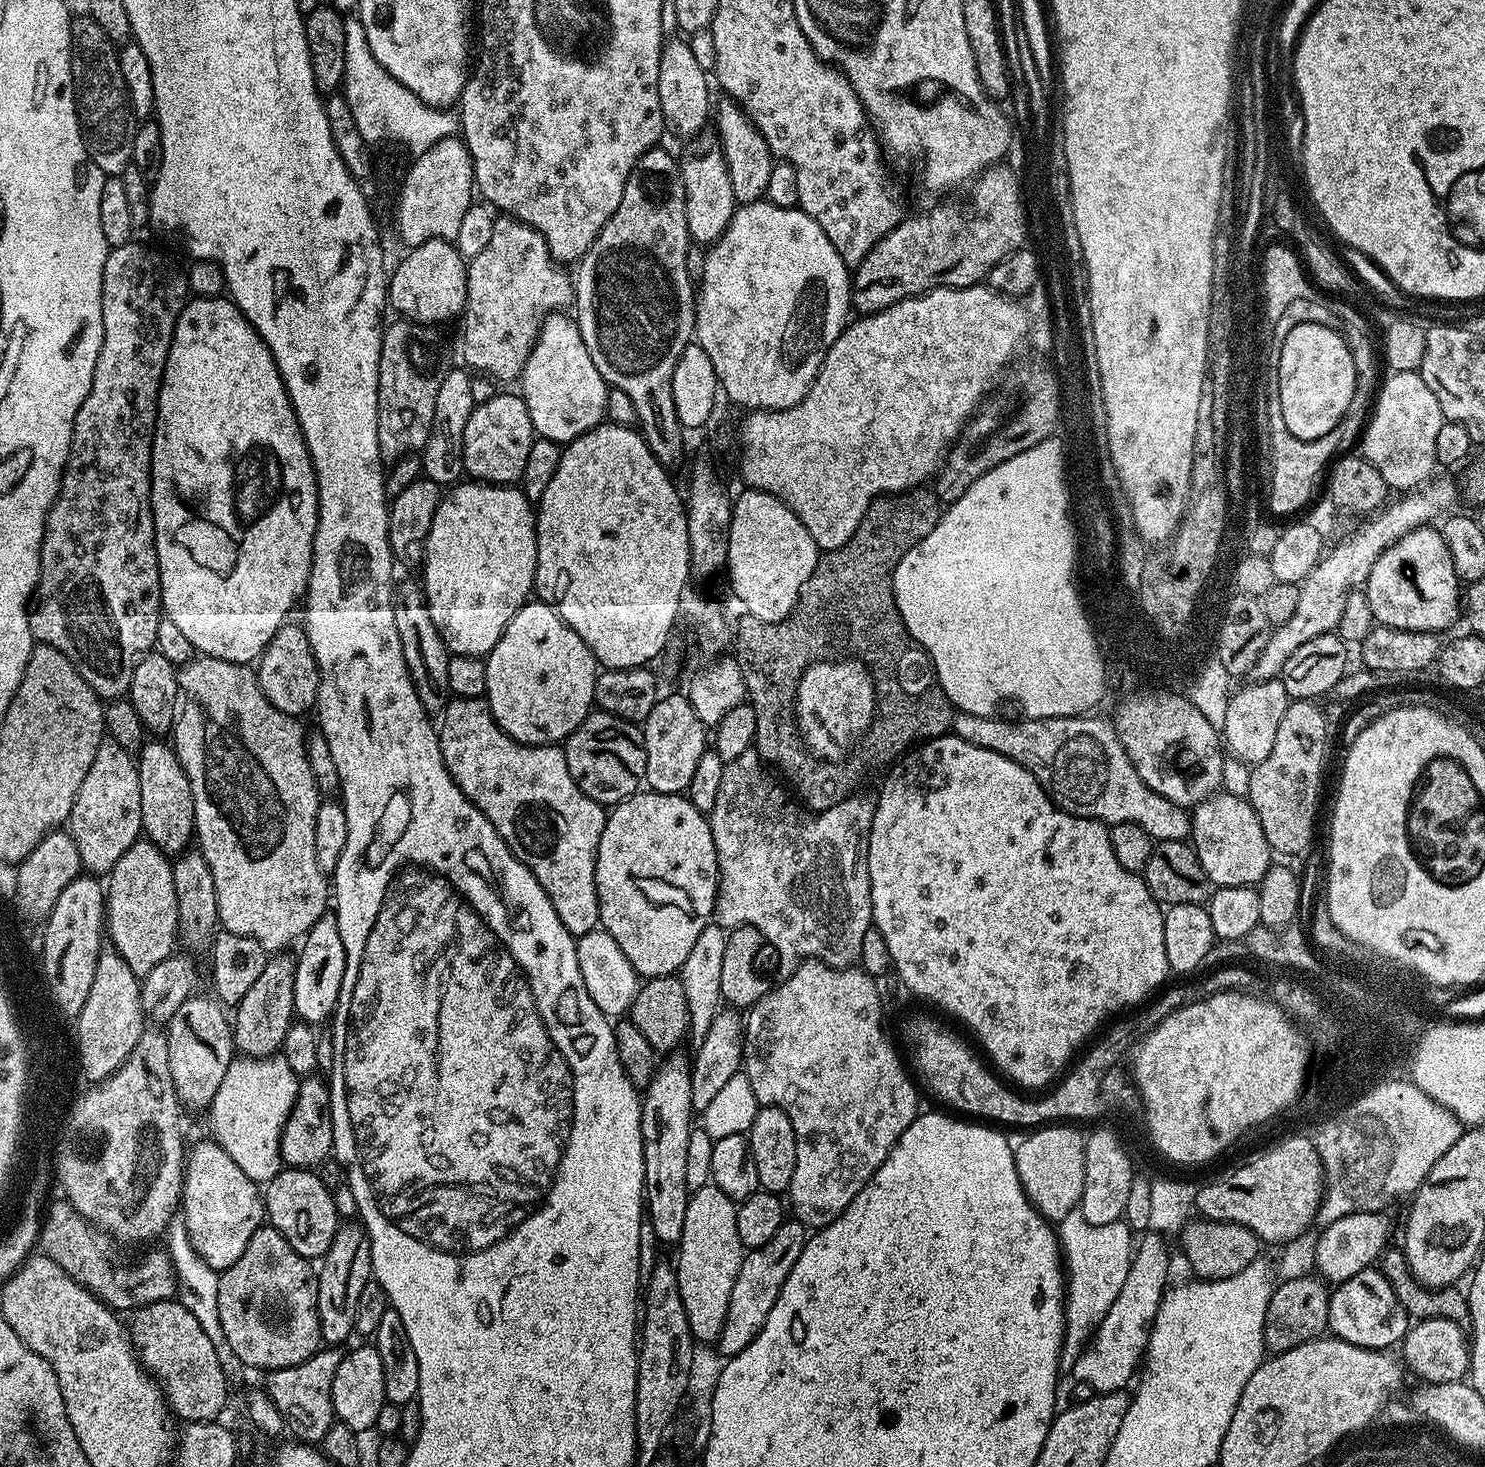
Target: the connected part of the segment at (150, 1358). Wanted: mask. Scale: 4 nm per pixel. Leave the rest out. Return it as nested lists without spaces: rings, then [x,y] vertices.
[[[179,1299],[159,1300],[153,1304],[146,1304],[131,1313],[130,1339],[132,1347],[143,1367],[147,1369],[153,1380],[160,1385],[168,1401],[169,1409],[187,1423],[215,1421],[224,1408],[228,1398],[228,1384],[220,1363],[222,1358],[216,1355],[210,1338],[203,1333],[198,1318],[180,1304]]]

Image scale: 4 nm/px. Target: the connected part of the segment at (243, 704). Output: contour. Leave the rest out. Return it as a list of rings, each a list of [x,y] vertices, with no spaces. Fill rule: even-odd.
[[[203,654],[183,665],[178,672],[180,695],[178,711],[170,733],[171,743],[176,750],[182,770],[186,770],[186,778],[190,778],[190,790],[194,794],[194,833],[198,850],[206,858],[206,866],[210,866],[210,874],[214,874],[214,890],[218,898],[218,924],[223,931],[242,934],[246,938],[254,938],[270,954],[280,954],[287,944],[292,944],[305,937],[308,931],[330,908],[330,880],[321,872],[314,846],[314,824],[318,818],[318,810],[322,803],[322,793],[316,786],[316,779],[310,770],[306,732],[300,729],[301,721],[295,716],[287,716],[278,710],[266,698],[260,688],[257,673],[247,664],[235,664],[222,658],[214,658]]]

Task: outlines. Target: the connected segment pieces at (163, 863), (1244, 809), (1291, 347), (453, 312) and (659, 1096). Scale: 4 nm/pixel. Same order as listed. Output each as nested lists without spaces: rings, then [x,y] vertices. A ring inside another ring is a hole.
[[[141,838],[118,858],[118,862],[112,867],[106,876],[106,936],[110,939],[111,947],[115,948],[126,963],[133,970],[136,977],[142,978],[158,962],[162,962],[167,956],[173,955],[175,944],[178,944],[178,894],[174,890],[174,878],[172,877],[172,860],[157,844],[147,838]]]
[[[1221,790],[1215,796],[1207,796],[1201,804],[1191,809],[1190,819],[1192,821],[1190,843],[1196,849],[1196,856],[1202,862],[1202,870],[1206,870],[1208,881],[1213,886],[1225,888],[1259,885],[1266,870],[1274,863],[1274,853],[1266,842],[1266,834],[1262,834],[1262,822],[1258,822],[1258,814],[1254,814],[1251,804],[1243,795],[1235,796],[1232,792]]]
[[[1295,324],[1282,343],[1278,383],[1282,415],[1294,438],[1313,440],[1335,433],[1356,389],[1354,358],[1343,335],[1327,324]]]
[[[450,240],[422,242],[417,248],[408,248],[400,265],[391,269],[388,280],[387,303],[397,308],[401,317],[417,324],[441,326],[447,320],[461,315],[468,297],[468,265],[464,255]]]
[[[677,1050],[671,1054],[665,1055],[659,1061],[655,1074],[652,1076],[652,1081],[649,1082],[647,1088],[642,1092],[642,1103],[640,1105],[640,1117],[642,1118],[642,1150],[644,1151],[644,1203],[646,1205],[646,1224],[647,1227],[652,1227],[652,1232],[664,1244],[679,1245],[682,1238],[682,1222],[686,1222],[686,1206],[690,1190],[686,1186],[686,1146],[690,1143],[690,1134],[694,1127],[694,1113],[692,1111],[692,1103],[690,1102],[690,1082],[692,1081],[692,1062],[686,1055],[683,1056],[683,1051]]]

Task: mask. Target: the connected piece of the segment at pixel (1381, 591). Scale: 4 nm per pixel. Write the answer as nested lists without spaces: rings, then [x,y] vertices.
[[[1425,526],[1423,528],[1415,528],[1410,530],[1410,534],[1406,534],[1402,538],[1398,538],[1398,542],[1394,542],[1386,549],[1378,558],[1378,562],[1374,562],[1374,570],[1370,570],[1370,578],[1366,585],[1366,595],[1370,602],[1370,610],[1372,611],[1372,619],[1377,625],[1385,628],[1397,628],[1398,630],[1410,630],[1411,632],[1435,632],[1443,633],[1443,628],[1448,628],[1456,619],[1462,616],[1462,581],[1454,570],[1454,558],[1450,558],[1450,550],[1444,541],[1444,533],[1439,527]]]

